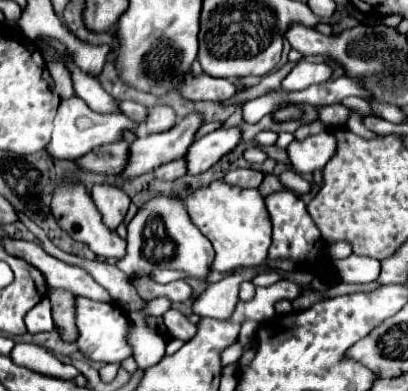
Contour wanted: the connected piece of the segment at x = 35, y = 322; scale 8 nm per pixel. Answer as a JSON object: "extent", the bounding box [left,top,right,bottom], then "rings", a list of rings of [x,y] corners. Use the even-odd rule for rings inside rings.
{"extent":[26,298,54,334],"rings":[[[48,298],[40,300],[40,302],[26,314],[26,328],[28,328],[30,334],[52,332],[52,330],[54,330],[54,320],[52,320],[50,300],[48,300]]]}

